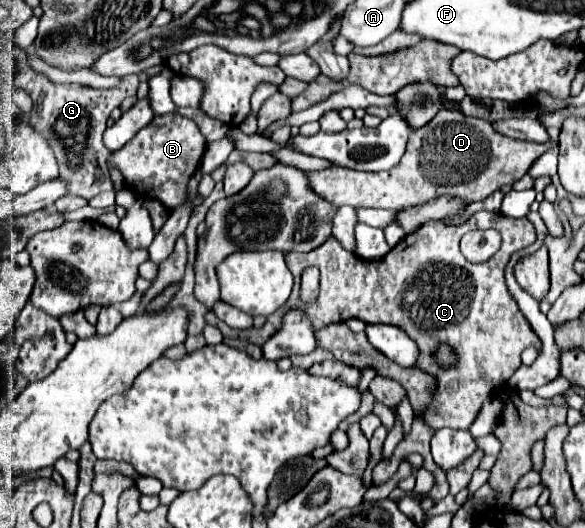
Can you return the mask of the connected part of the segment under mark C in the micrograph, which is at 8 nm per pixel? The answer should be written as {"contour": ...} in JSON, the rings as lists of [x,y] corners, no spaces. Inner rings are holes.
{"contour":[[[475,212],[461,226],[429,222],[417,232],[405,236],[393,250],[389,250],[387,256],[373,262],[355,258],[355,254],[345,250],[331,236],[327,242],[323,242],[323,246],[307,254],[285,254],[285,262],[293,272],[295,286],[291,298],[275,314],[271,314],[271,318],[267,318],[263,328],[233,330],[217,320],[213,312],[205,314],[205,322],[217,326],[223,338],[241,338],[259,346],[279,330],[283,312],[293,308],[307,312],[315,330],[333,322],[345,322],[349,318],[359,318],[365,324],[399,326],[419,346],[421,354],[417,368],[435,374],[439,380],[439,390],[425,414],[427,424],[435,430],[445,426],[469,430],[481,410],[483,400],[491,394],[491,384],[507,382],[511,378],[511,374],[519,368],[519,356],[525,348],[535,346],[541,350],[541,340],[521,314],[517,302],[511,298],[503,278],[503,270],[511,254],[531,246],[533,242],[535,228],[527,218],[499,216],[499,212]],[[487,228],[499,230],[503,238],[499,252],[483,264],[467,262],[459,252],[461,234]],[[307,266],[317,266],[321,270],[319,296],[311,304],[303,304],[299,298],[299,278]],[[439,344],[451,344],[457,356],[455,364],[441,366],[435,360]]]}

